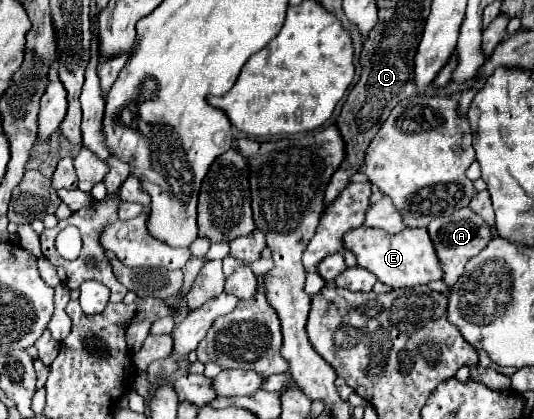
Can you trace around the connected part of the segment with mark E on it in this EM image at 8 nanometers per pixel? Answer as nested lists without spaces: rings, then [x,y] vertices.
[[[357,228],[347,232],[345,248],[349,248],[357,256],[357,264],[373,272],[381,282],[391,288],[409,288],[419,284],[429,284],[433,280],[441,280],[443,268],[439,268],[439,258],[435,256],[435,246],[431,244],[427,228],[405,228],[399,234],[383,232],[381,228]]]

